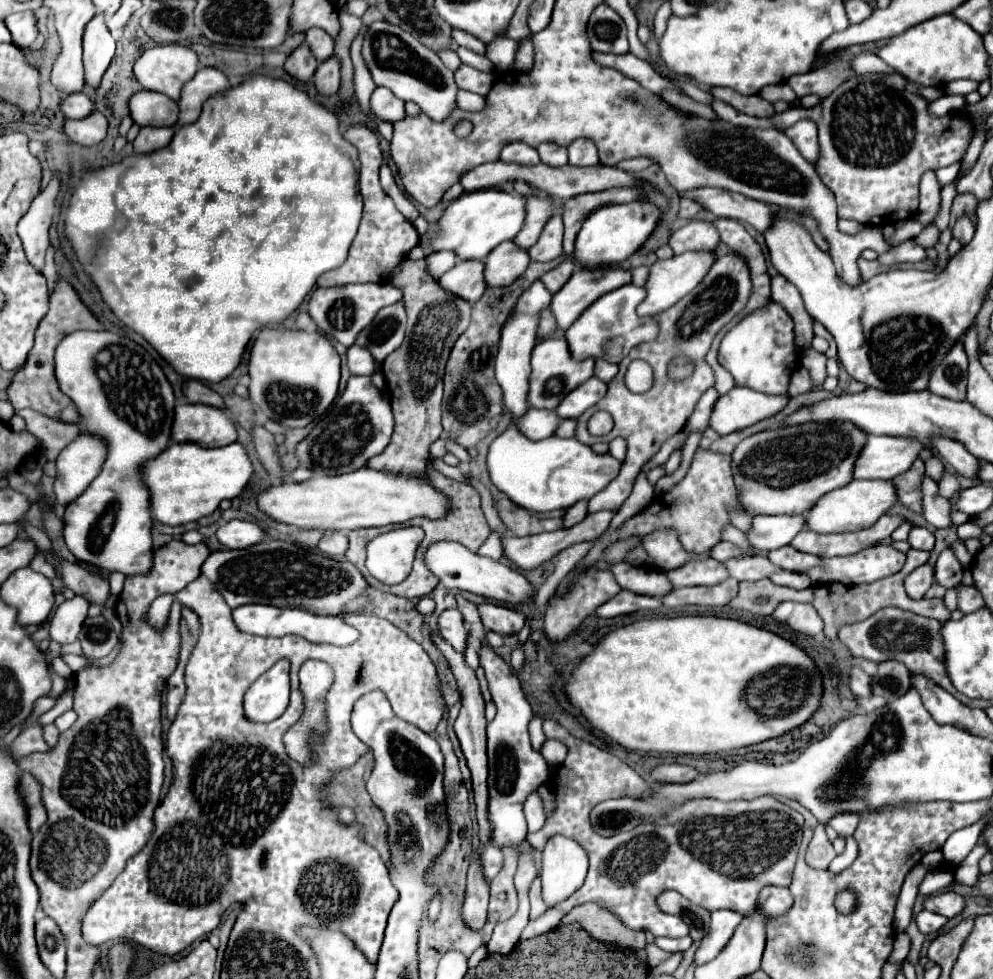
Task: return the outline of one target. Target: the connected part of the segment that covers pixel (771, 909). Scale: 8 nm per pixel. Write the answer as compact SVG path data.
M766 886L760 892L760 910L766 916L780 916L792 906L792 894L788 888Z

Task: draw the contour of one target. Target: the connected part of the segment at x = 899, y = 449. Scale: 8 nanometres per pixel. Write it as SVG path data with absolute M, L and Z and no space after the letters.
M868 436L854 462L856 480L892 480L906 472L924 446L906 438Z

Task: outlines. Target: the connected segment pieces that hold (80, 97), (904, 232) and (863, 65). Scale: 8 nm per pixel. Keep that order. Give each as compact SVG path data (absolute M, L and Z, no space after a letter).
M72 94L72 96L68 96L68 98L62 100L60 110L64 112L66 118L78 120L78 118L90 116L96 110L96 106L94 106L92 98L88 98L86 94Z
M910 218L910 220L906 220L902 226L896 228L894 236L892 236L892 240L890 240L890 244L898 244L898 242L903 242L903 240L916 238L916 236L918 236L922 230L926 230L926 228L928 228L926 224L918 222L916 218Z
M867 53L856 56L852 62L853 71L857 74L866 72L876 72L881 74L891 74L895 71L881 60L876 54Z

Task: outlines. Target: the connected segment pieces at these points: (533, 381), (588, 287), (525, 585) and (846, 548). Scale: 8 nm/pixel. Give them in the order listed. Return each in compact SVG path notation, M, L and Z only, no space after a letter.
M562 336L538 342L532 350L532 374L530 374L530 390L528 390L528 406L538 410L556 410L558 404L570 394L576 386L586 382L594 374L594 358L584 362L572 360L568 352L568 344Z
M608 268L600 272L576 270L570 280L552 296L550 312L556 318L558 330L568 330L570 324L588 308L596 298L630 282L630 270Z
M436 542L426 552L426 566L440 578L440 584L450 590L466 590L478 596L484 596L486 600L492 600L496 604L508 604L508 606L524 606L530 604L536 596L536 588L516 570L510 566L478 556L470 552L468 548L460 546L458 542Z
M884 514L878 518L878 522L866 530L858 532L844 532L844 534L812 534L808 530L802 530L794 540L792 546L800 552L808 552L814 556L850 556L856 554L868 546L878 544L884 538L890 538L890 534L904 522L902 516Z

